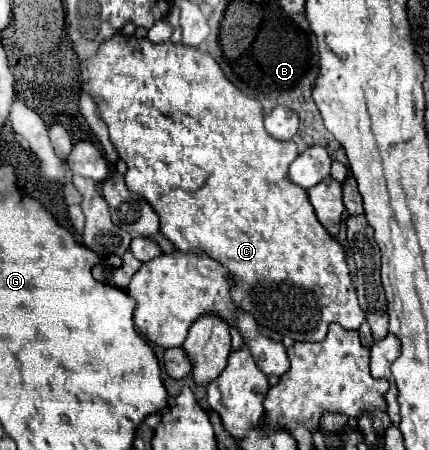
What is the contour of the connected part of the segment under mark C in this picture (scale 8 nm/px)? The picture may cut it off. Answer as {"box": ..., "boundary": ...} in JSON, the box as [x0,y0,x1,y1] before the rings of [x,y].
{"box":[78,34,364,342],"boundary":[[[116,34],[110,40],[104,40],[100,44],[100,52],[96,52],[94,56],[86,58],[80,62],[78,68],[78,88],[82,92],[88,92],[92,96],[92,100],[98,106],[98,114],[102,118],[102,122],[108,126],[108,134],[110,134],[110,142],[114,144],[120,160],[126,162],[128,172],[126,172],[126,186],[140,194],[152,208],[154,212],[160,216],[160,232],[180,250],[180,252],[206,252],[206,256],[210,256],[212,260],[220,262],[232,276],[232,288],[230,288],[230,296],[234,300],[234,304],[252,314],[254,320],[260,326],[272,328],[274,332],[278,332],[280,336],[288,336],[292,340],[300,340],[300,342],[322,342],[326,338],[328,332],[328,324],[338,322],[344,330],[358,330],[358,326],[364,322],[364,312],[358,306],[356,300],[356,288],[352,284],[350,278],[350,270],[346,264],[346,254],[344,248],[322,228],[322,224],[318,222],[312,204],[308,202],[308,194],[302,192],[302,188],[294,188],[294,184],[290,184],[288,178],[288,166],[296,160],[298,150],[296,144],[290,142],[280,142],[274,140],[266,128],[264,128],[264,112],[260,102],[254,102],[254,98],[246,96],[242,90],[238,90],[222,72],[222,68],[218,66],[218,62],[208,54],[202,52],[198,48],[190,48],[184,44],[146,44],[148,48],[144,48],[138,42],[130,42],[128,38],[122,38],[120,34]]]}

